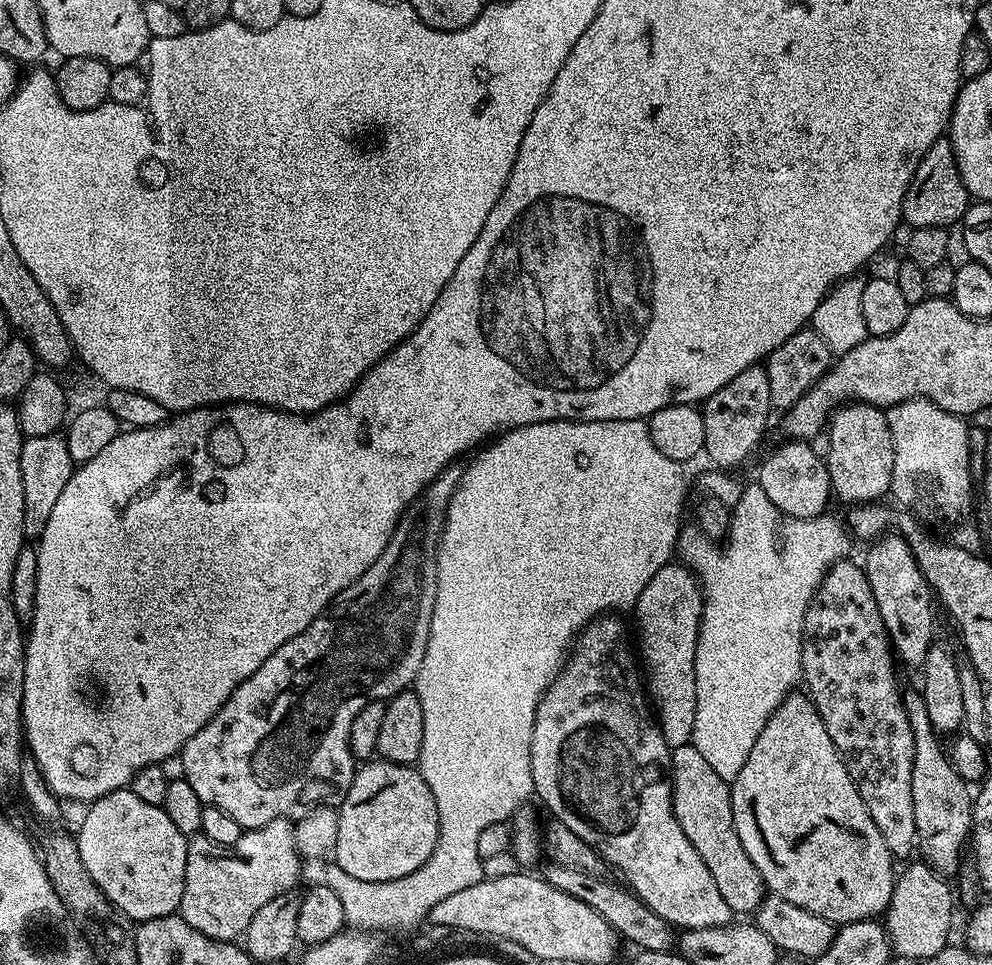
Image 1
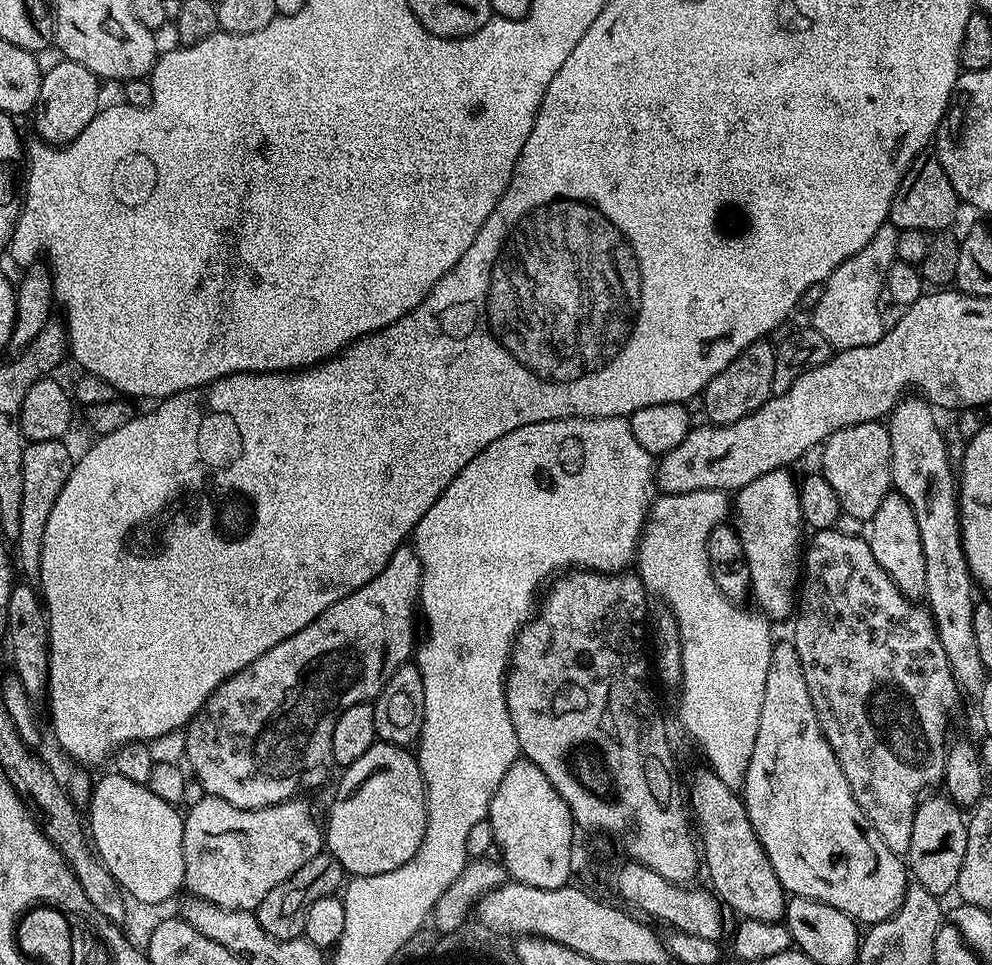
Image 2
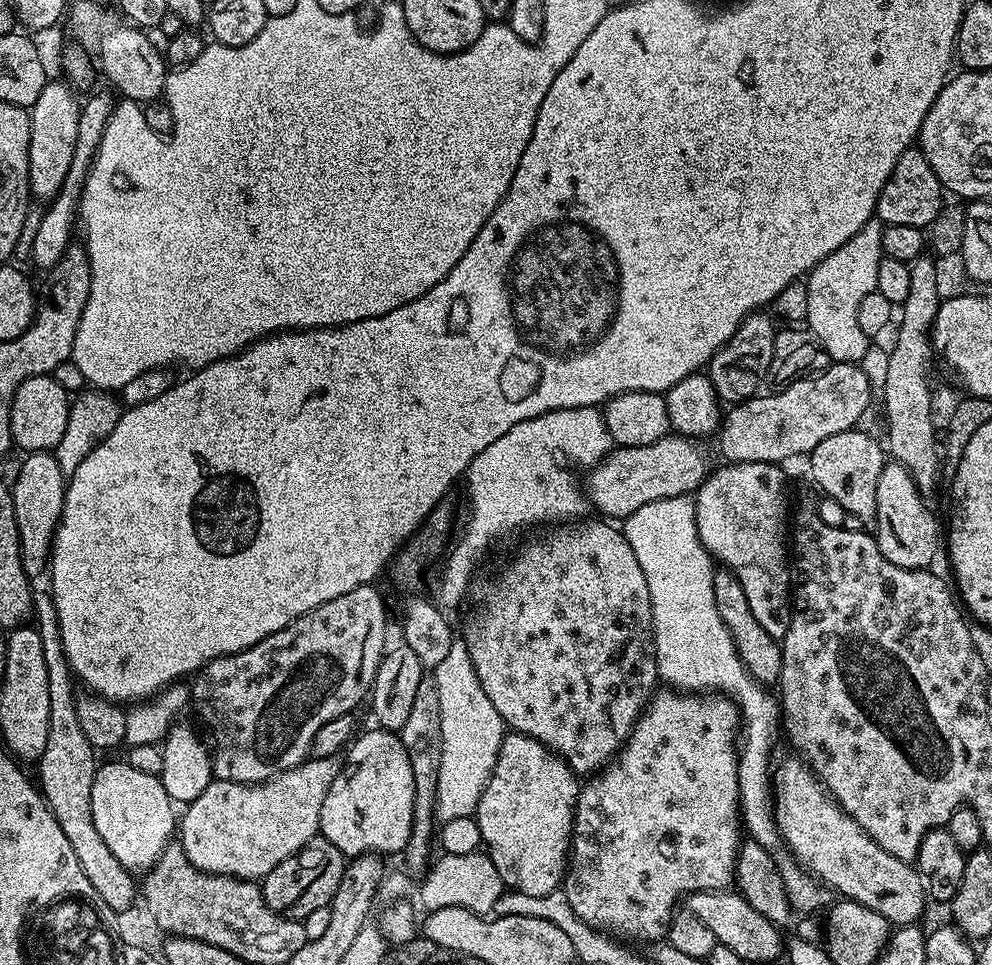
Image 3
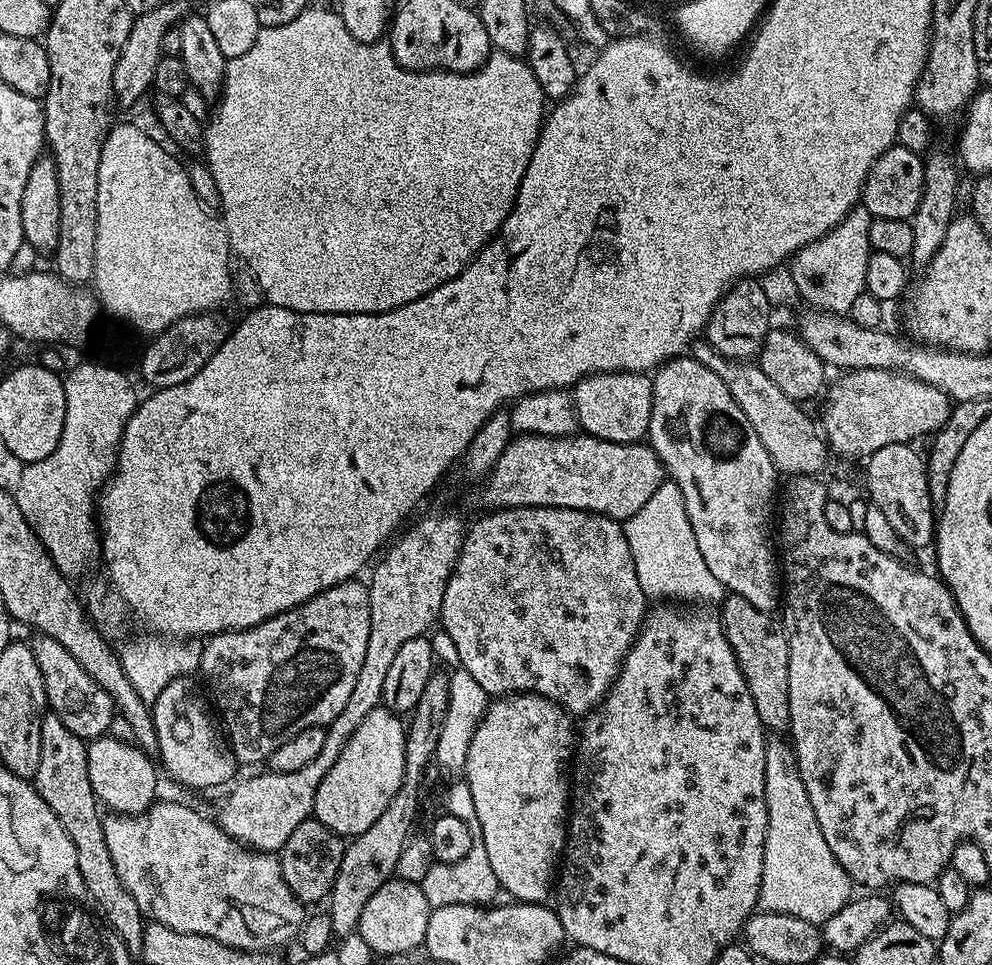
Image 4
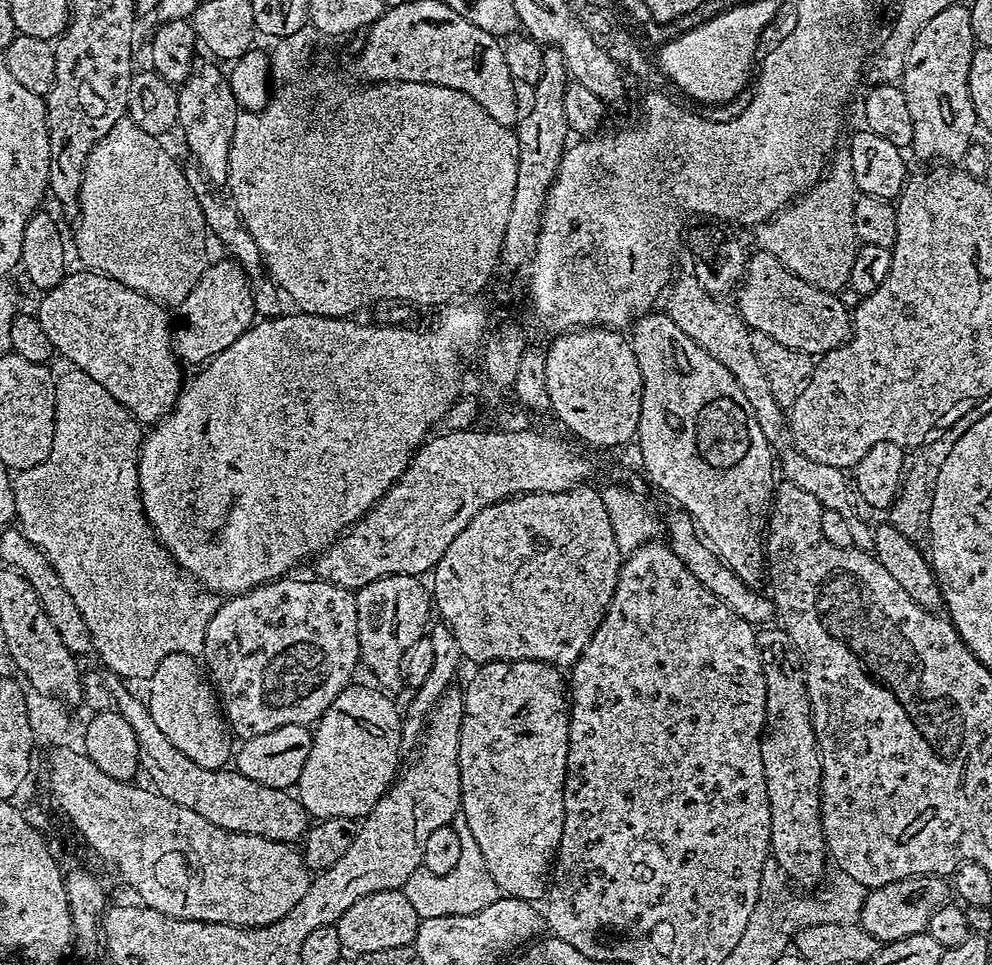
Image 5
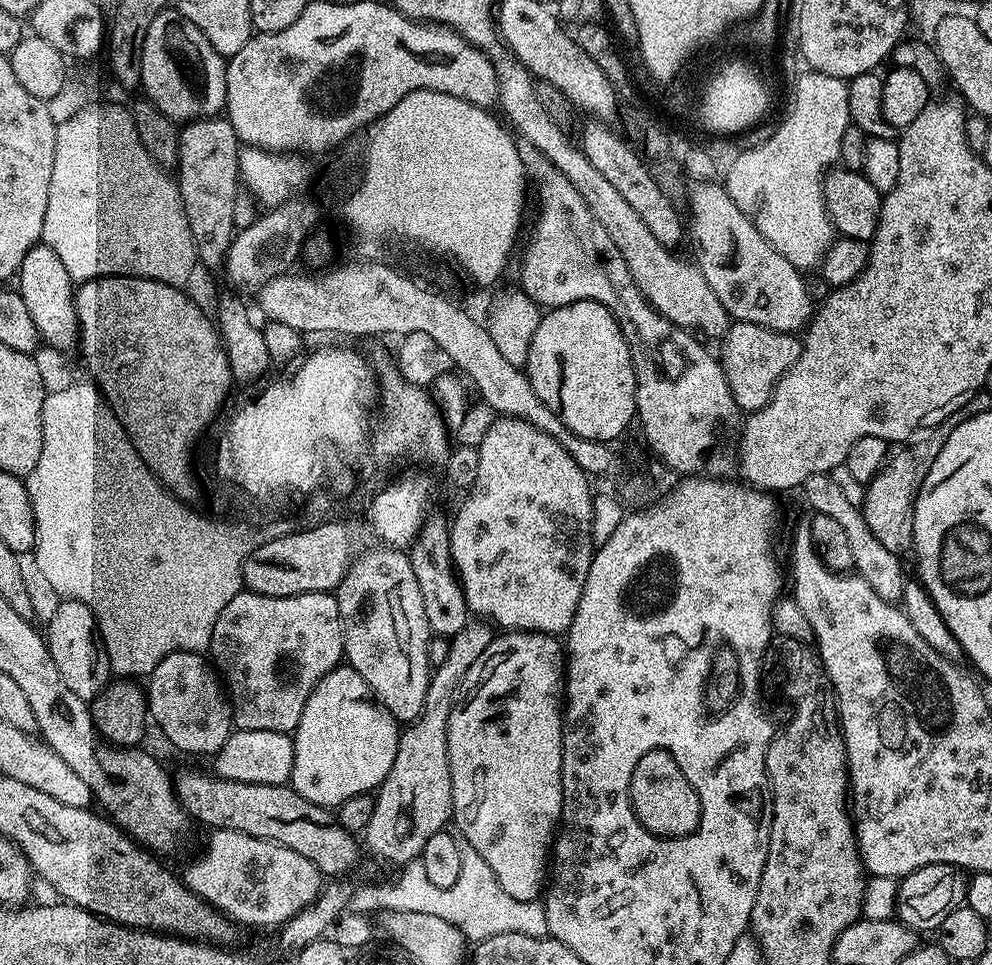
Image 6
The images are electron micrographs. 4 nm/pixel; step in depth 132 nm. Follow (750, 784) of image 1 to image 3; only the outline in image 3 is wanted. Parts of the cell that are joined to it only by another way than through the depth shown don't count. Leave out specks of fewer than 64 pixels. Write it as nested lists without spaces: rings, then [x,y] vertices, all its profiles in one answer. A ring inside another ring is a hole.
[[[795,759],[784,760],[781,764],[779,761],[774,768],[776,825],[786,848],[788,844],[787,851],[805,872],[815,876],[833,893],[840,892],[836,894],[845,900],[853,900],[870,910],[878,910],[878,914],[882,914],[882,918],[886,918],[889,925],[917,923],[921,919],[919,916],[924,912],[924,902],[926,903],[925,883],[920,873],[909,861],[894,858],[894,854],[886,854],[886,850],[882,850],[878,842],[874,842],[874,838],[870,838],[870,834],[866,834],[866,830],[862,830],[862,826],[858,826],[858,822],[854,822],[854,818],[842,810],[839,802],[816,779],[816,775],[803,759]]]

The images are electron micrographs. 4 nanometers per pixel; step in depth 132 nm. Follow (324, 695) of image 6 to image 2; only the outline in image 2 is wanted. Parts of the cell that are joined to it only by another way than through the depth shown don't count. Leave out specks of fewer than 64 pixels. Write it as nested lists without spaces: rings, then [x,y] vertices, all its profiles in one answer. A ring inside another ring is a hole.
[[[377,742],[358,758],[349,768],[339,773],[340,785],[336,788],[336,797],[332,800],[332,813],[326,824],[326,848],[330,855],[340,863],[345,873],[352,876],[373,876],[398,870],[422,846],[428,821],[428,793],[424,790],[424,776],[420,772],[420,762],[412,756],[407,747],[399,744]]]

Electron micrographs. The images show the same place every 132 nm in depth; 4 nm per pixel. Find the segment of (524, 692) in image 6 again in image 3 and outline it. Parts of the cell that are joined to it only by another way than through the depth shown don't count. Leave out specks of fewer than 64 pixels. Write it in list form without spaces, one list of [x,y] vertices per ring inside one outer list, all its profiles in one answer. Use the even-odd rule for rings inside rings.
[[[509,731],[505,735],[502,746],[498,750],[498,762],[490,774],[490,782],[486,782],[486,790],[482,790],[482,798],[478,802],[474,813],[478,822],[478,830],[482,830],[484,839],[483,847],[488,856],[494,862],[498,874],[502,878],[505,889],[518,892],[521,897],[526,895],[546,895],[551,891],[559,889],[563,885],[566,875],[566,869],[570,859],[570,849],[572,847],[572,823],[576,821],[576,799],[580,797],[581,785],[578,783],[578,777],[573,772],[572,767],[564,760],[563,756],[557,756],[542,742],[538,742],[533,736],[527,736],[521,732]]]

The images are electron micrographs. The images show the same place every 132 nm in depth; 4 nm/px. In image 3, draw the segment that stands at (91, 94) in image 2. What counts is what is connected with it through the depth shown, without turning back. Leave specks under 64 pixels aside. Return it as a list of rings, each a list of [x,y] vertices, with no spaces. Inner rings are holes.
[[[60,78],[49,79],[44,85],[42,94],[38,94],[38,102],[30,109],[30,154],[28,155],[28,191],[43,202],[50,202],[62,190],[62,182],[66,182],[66,173],[70,170],[70,162],[74,159],[74,142],[78,142],[78,120],[80,118],[81,97],[76,97],[77,89]]]

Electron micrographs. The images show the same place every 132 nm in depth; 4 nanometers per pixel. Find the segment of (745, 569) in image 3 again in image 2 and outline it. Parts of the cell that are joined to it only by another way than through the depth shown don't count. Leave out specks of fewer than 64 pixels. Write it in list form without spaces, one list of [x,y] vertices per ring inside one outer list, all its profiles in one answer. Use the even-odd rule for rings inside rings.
[[[779,468],[770,474],[762,474],[762,478],[754,478],[734,496],[734,527],[738,538],[742,538],[742,550],[746,554],[746,562],[750,566],[752,579],[751,595],[756,596],[759,611],[767,614],[773,621],[784,620],[793,615],[794,593],[798,588],[798,581],[802,576],[802,548],[800,544],[800,528],[804,524],[804,515],[800,509],[800,493],[797,481],[792,481],[791,471]]]

